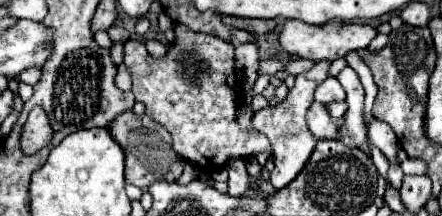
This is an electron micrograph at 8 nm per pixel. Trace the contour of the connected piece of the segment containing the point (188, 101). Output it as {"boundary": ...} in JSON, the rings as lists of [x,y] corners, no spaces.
{"boundary":[[[175,24],[175,44],[173,44],[173,48],[167,52],[167,56],[165,58],[153,58],[146,51],[145,43],[139,40],[130,39],[126,43],[124,43],[124,64],[131,70],[131,76],[133,76],[133,94],[135,94],[135,100],[137,102],[141,102],[141,104],[145,104],[145,114],[149,116],[149,118],[153,118],[153,120],[157,120],[157,124],[161,124],[163,128],[167,128],[169,132],[171,132],[171,136],[173,136],[173,148],[175,148],[175,152],[179,154],[179,156],[183,156],[185,160],[189,160],[191,164],[197,164],[197,168],[199,170],[217,170],[217,168],[223,168],[225,166],[225,162],[231,158],[231,156],[235,156],[235,158],[247,158],[247,156],[255,156],[257,152],[267,152],[267,154],[271,154],[271,144],[269,144],[269,140],[265,138],[265,134],[259,134],[257,130],[255,132],[251,132],[251,134],[247,134],[247,132],[243,132],[243,130],[239,130],[239,126],[237,126],[237,120],[235,120],[235,116],[237,116],[237,98],[239,98],[239,82],[237,82],[237,74],[235,74],[235,60],[233,60],[233,46],[229,44],[229,42],[223,42],[223,40],[219,40],[219,38],[215,38],[215,36],[207,36],[207,34],[195,34],[193,30],[189,30],[187,26],[179,26],[179,24]]]}

